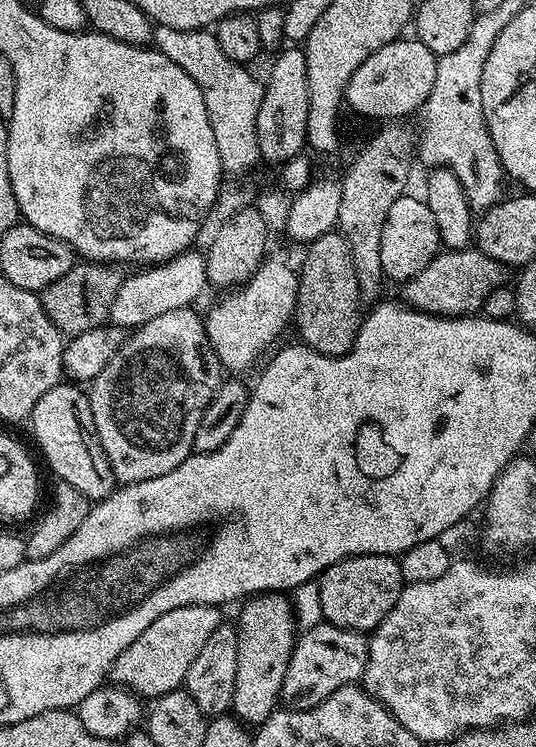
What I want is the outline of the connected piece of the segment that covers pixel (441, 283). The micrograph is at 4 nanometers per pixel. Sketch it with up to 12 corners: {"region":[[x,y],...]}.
{"region":[[475,246],[441,250],[403,281],[432,316],[479,313],[505,265]]}

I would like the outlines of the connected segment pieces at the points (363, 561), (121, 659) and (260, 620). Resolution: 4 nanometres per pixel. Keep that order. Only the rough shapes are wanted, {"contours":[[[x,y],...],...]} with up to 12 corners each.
{"contours":[[[345,556],[318,577],[327,623],[371,633],[405,583],[394,556]],[[215,604],[154,618],[118,658],[113,685],[141,698],[177,691]],[[261,592],[234,620],[231,711],[259,726],[281,703],[298,625]]]}

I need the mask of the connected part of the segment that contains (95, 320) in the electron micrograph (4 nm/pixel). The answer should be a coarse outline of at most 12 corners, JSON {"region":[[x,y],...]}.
{"region":[[78,262],[39,293],[68,338],[109,323],[119,267]]}

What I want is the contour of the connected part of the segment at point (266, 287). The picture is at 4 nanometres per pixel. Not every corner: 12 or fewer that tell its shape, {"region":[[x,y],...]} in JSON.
{"region":[[269,255],[206,312],[221,369],[246,371],[293,323],[299,281]]}

